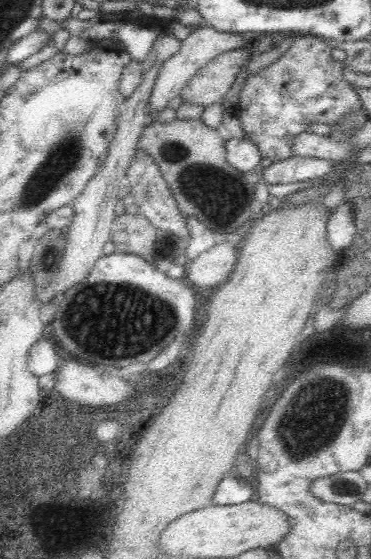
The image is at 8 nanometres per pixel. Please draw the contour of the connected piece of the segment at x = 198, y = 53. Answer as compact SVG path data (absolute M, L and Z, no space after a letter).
M199 25L187 39L182 41L180 51L175 53L173 57L169 57L169 60L161 65L162 69L159 69L159 73L155 78L155 87L153 91L151 91L151 97L149 97L147 114L151 113L151 111L162 111L165 109L173 98L180 95L183 87L185 87L197 71L207 65L211 59L227 51L246 48L249 45L249 41L245 40L241 34L219 32L209 25Z

